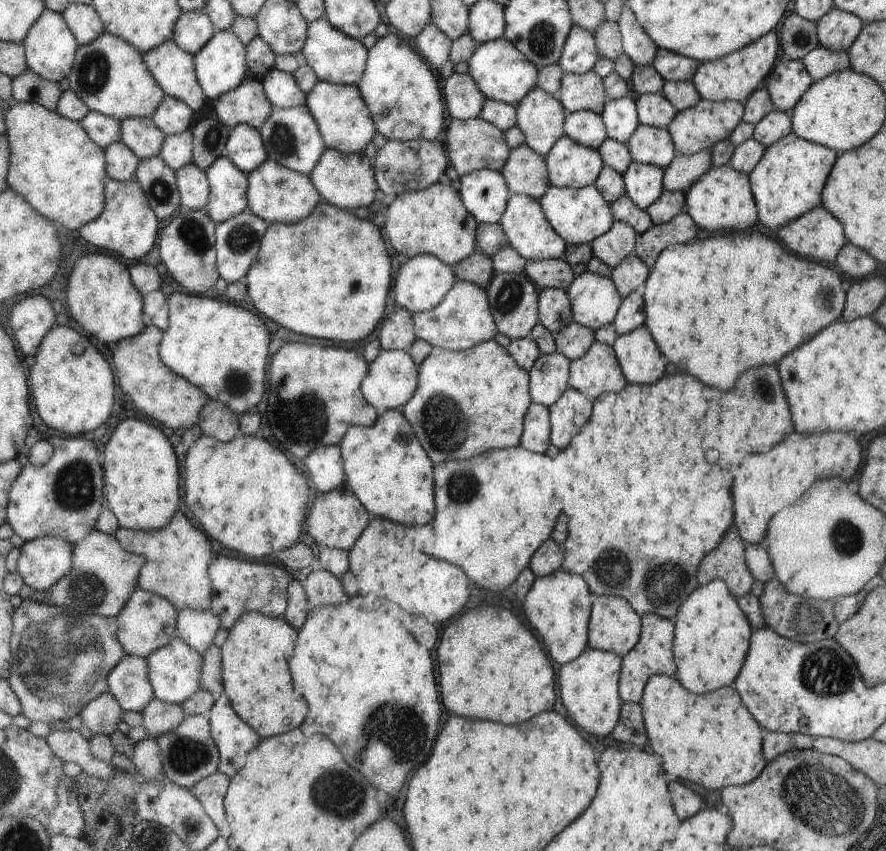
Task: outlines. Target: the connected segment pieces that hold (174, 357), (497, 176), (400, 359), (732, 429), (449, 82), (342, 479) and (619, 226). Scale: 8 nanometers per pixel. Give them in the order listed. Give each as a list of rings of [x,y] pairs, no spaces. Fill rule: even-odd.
[[[176,292],[168,295],[170,327],[163,331],[159,350],[163,364],[222,402],[240,416],[252,410],[266,392],[266,364],[270,334],[260,316],[216,298]]]
[[[491,169],[460,178],[460,199],[478,224],[499,224],[511,201],[510,186],[501,172]]]
[[[381,350],[371,364],[371,371],[363,380],[362,392],[371,405],[378,410],[379,416],[390,410],[401,411],[419,390],[419,367],[407,351]]]
[[[760,366],[752,368],[740,384],[736,384],[734,390],[722,392],[718,388],[708,388],[700,380],[696,380],[690,374],[674,374],[674,376],[664,376],[664,380],[648,386],[640,384],[628,384],[622,392],[608,392],[608,396],[601,395],[596,398],[596,416],[592,414],[592,420],[588,420],[588,428],[584,428],[576,440],[566,450],[560,450],[552,460],[552,472],[560,476],[560,496],[564,496],[564,514],[568,514],[568,540],[564,540],[561,546],[564,548],[563,570],[575,573],[576,576],[586,578],[590,590],[596,596],[618,596],[630,602],[634,610],[641,617],[646,614],[656,614],[664,619],[673,620],[677,616],[678,606],[684,604],[688,596],[696,591],[699,586],[697,577],[704,558],[715,551],[723,542],[724,532],[732,526],[732,484],[736,480],[738,466],[748,460],[750,454],[766,454],[774,444],[786,440],[792,434],[792,418],[790,418],[790,408],[786,404],[786,396],[780,384],[780,376],[776,366]],[[708,450],[718,450],[718,464],[708,462],[706,452]],[[716,468],[728,476],[716,478]]]
[[[454,72],[446,78],[443,92],[453,120],[469,121],[480,116],[485,97],[469,74]]]
[[[320,445],[302,460],[302,464],[305,464],[318,493],[328,494],[346,482],[346,470],[343,468],[339,445]]]
[[[616,221],[611,231],[601,235],[591,244],[593,256],[600,258],[611,270],[635,254],[639,233],[631,225]]]

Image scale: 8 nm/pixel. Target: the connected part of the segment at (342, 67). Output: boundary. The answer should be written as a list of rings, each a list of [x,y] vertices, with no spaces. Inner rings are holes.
[[[325,16],[310,22],[307,44],[301,54],[305,64],[310,65],[318,74],[319,81],[352,86],[357,86],[363,78],[367,60],[370,58],[370,52],[363,46],[361,40],[340,32]]]

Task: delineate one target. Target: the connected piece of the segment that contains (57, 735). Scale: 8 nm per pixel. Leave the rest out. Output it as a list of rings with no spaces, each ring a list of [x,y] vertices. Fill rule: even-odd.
[[[77,730],[53,731],[50,732],[46,740],[52,753],[59,760],[64,763],[76,763],[82,768],[82,772],[86,772],[86,774],[90,774],[94,778],[108,780],[108,778],[116,776],[118,772],[126,772],[126,769],[116,768],[109,762],[96,760],[91,752],[90,741],[86,740]]]

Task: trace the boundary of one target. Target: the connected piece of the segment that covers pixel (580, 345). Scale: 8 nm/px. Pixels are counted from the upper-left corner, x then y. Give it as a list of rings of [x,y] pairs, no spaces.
[[[578,322],[568,324],[564,331],[555,334],[557,353],[570,361],[586,356],[595,344],[595,332]]]

